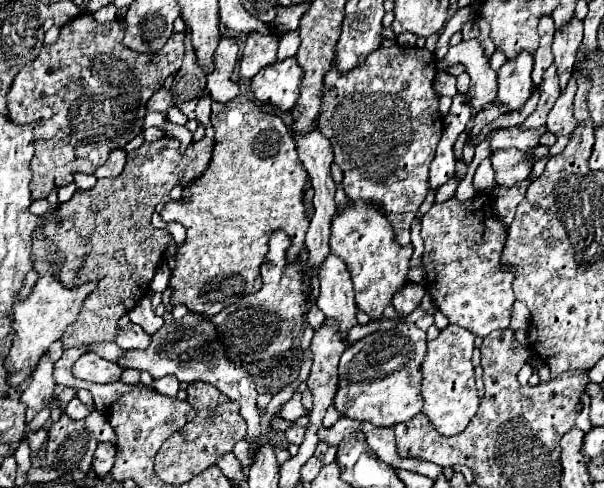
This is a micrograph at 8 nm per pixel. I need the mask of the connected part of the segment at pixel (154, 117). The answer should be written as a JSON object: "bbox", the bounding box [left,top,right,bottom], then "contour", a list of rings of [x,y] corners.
{"bbox":[145,110,167,130],"contour":[[[149,110],[149,112],[147,112],[147,118],[145,118],[145,128],[147,128],[147,126],[155,126],[155,128],[159,128],[159,130],[165,130],[165,122],[167,122],[167,114]]]}

